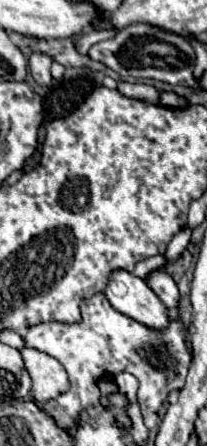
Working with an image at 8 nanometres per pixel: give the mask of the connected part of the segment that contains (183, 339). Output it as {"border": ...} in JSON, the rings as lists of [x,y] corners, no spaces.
{"border":[[[103,293],[81,301],[81,316],[81,323],[74,325],[41,323],[29,327],[23,337],[27,347],[35,347],[61,361],[69,375],[71,389],[43,405],[43,409],[57,421],[59,427],[73,429],[85,407],[99,405],[97,379],[103,375],[115,375],[119,371],[133,373],[141,383],[137,397],[143,415],[157,413],[165,397],[173,389],[183,387],[187,365],[191,363],[191,353],[187,353],[187,333],[179,319],[173,319],[165,331],[147,329],[135,319],[115,311]]]}

